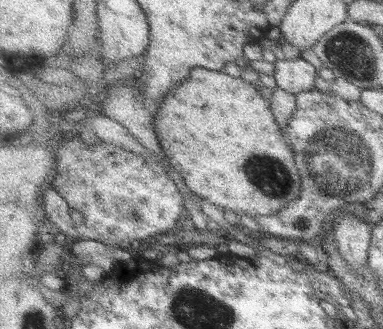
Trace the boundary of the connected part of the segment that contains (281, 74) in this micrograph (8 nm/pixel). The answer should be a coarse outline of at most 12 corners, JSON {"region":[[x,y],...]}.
{"region":[[278,60],[277,87],[296,94],[316,89],[313,63]]}

